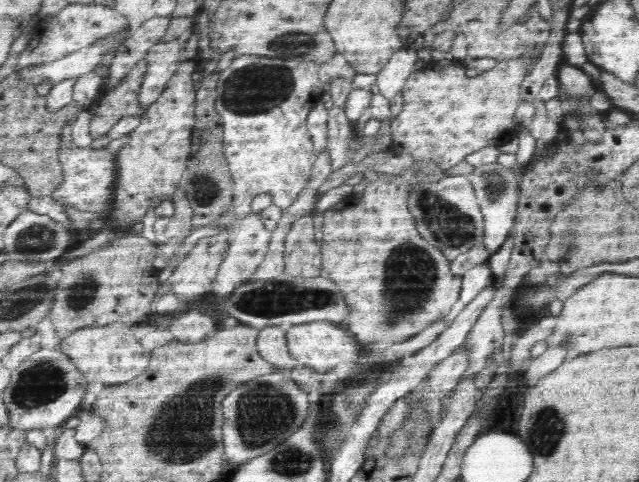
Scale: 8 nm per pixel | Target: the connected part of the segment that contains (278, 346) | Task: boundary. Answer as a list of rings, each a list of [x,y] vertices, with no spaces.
[[[267,326],[258,332],[256,347],[259,354],[277,369],[288,370],[299,366],[297,359],[291,356],[286,341],[286,327]]]

